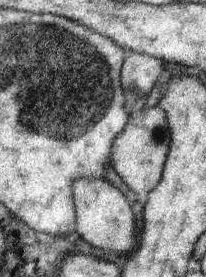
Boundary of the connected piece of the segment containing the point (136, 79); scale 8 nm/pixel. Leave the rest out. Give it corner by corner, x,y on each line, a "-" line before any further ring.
123,47
121,49
124,51
119,78
122,89
133,88
140,96
147,98
153,83
163,69
161,60

